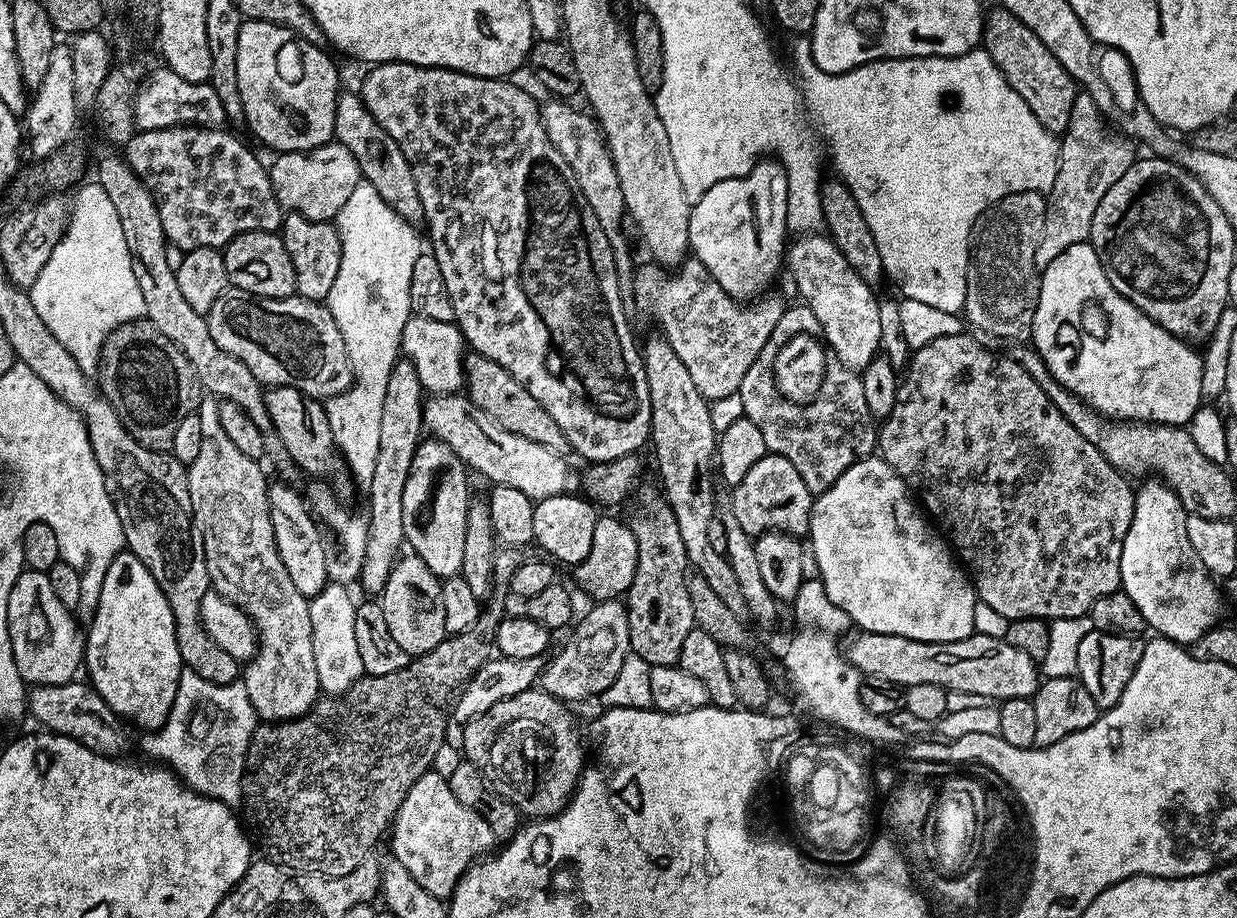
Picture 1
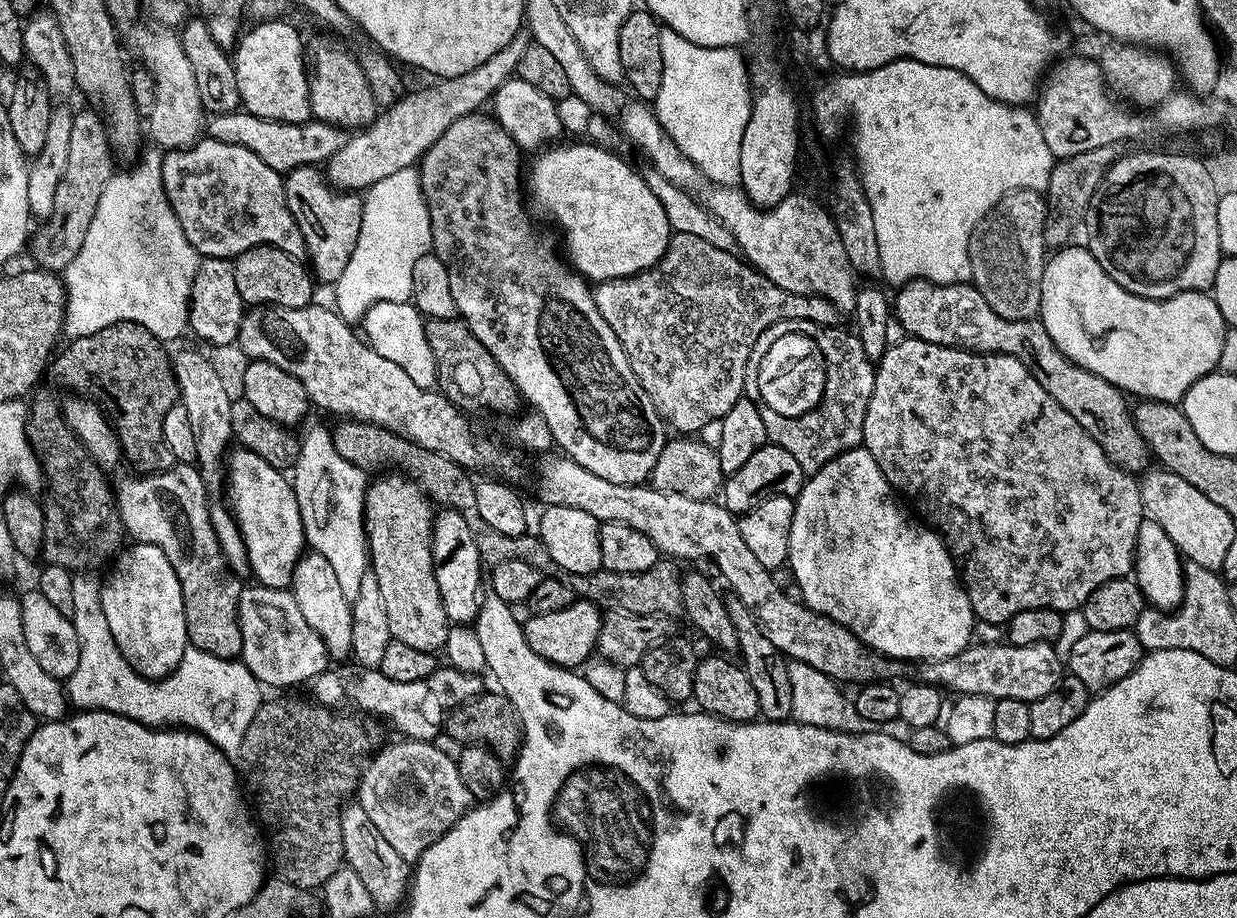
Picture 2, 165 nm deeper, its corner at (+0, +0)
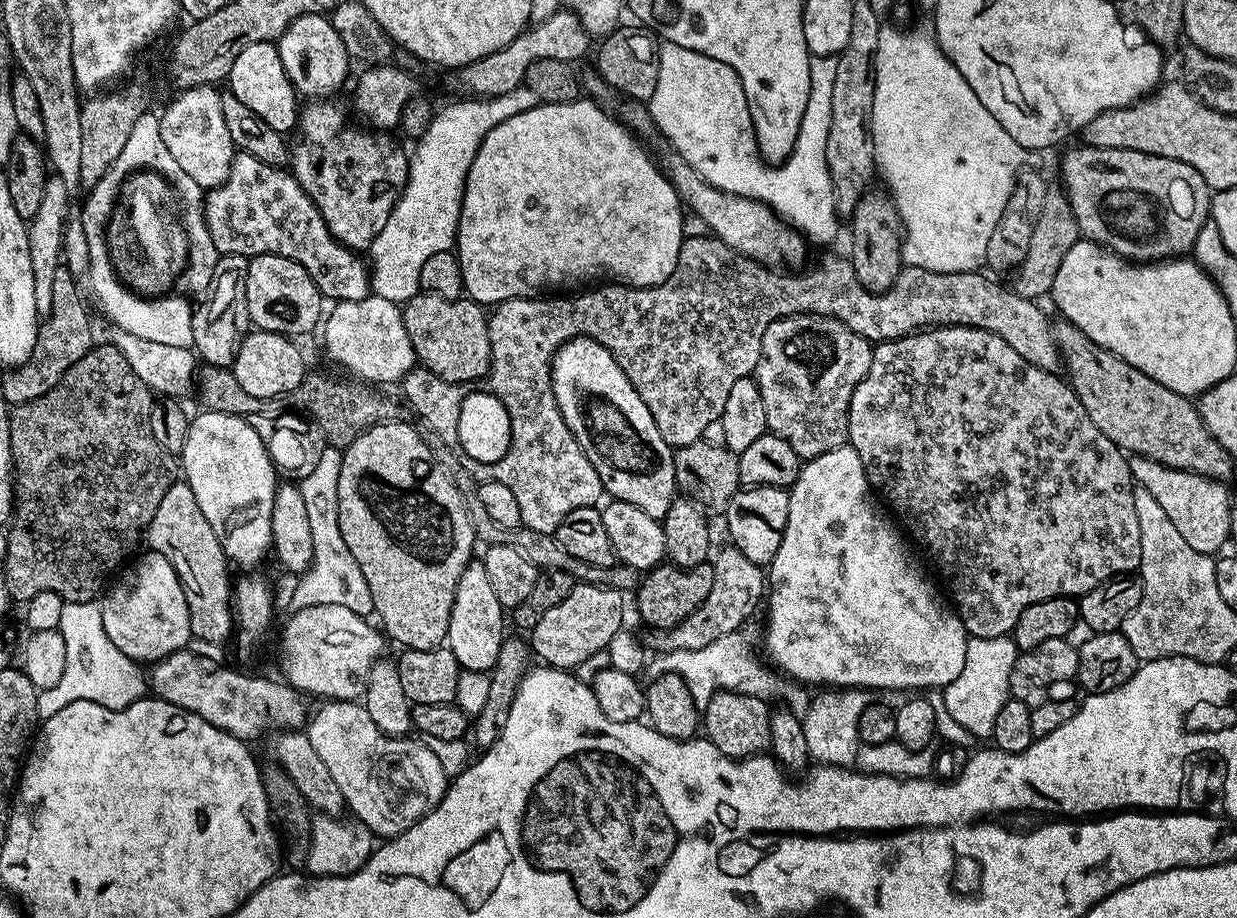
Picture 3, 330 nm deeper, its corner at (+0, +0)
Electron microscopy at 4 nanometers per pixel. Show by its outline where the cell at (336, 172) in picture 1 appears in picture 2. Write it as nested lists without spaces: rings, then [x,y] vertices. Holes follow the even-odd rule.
[[[522,30],[497,54],[466,74],[442,78],[432,86],[405,93],[394,106],[378,113],[371,125],[345,139],[342,148],[324,166],[329,183],[341,191],[362,192],[395,171],[413,167],[458,118],[479,111],[498,86],[515,75],[518,61],[530,43],[531,36]]]

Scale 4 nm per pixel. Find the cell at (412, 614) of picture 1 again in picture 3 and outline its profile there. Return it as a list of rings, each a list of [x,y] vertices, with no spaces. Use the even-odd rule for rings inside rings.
[[[403,419],[391,420],[385,424],[376,424],[370,430],[358,434],[350,446],[343,449],[338,470],[338,530],[342,530],[342,542],[346,542],[346,550],[354,554],[354,562],[358,562],[358,570],[362,570],[362,578],[366,578],[366,586],[370,586],[372,611],[379,627],[389,641],[397,640],[401,649],[413,648],[414,650],[430,650],[441,647],[448,639],[450,626],[450,610],[454,606],[454,590],[458,586],[460,571],[463,570],[474,558],[472,552],[478,547],[476,531],[470,522],[470,514],[464,505],[465,493],[461,492],[456,484],[453,473],[447,472],[436,461],[434,453],[428,449],[428,444],[411,428],[404,424]]]

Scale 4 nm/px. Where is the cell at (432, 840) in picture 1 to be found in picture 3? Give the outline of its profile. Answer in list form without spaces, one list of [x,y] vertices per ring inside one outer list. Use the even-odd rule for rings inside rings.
[[[342,700],[324,702],[321,705],[317,712],[315,709],[311,713],[306,725],[310,746],[314,746],[322,762],[326,762],[330,774],[334,774],[334,782],[338,782],[338,790],[342,790],[347,811],[355,819],[363,822],[377,837],[391,838],[410,830],[414,822],[440,805],[448,792],[450,778],[446,770],[442,769],[442,762],[434,754],[431,745],[419,739],[410,740],[411,737],[408,736],[387,735],[374,724],[363,703]]]

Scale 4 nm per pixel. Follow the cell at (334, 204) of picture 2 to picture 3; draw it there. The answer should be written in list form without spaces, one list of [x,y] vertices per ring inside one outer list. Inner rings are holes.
[[[316,98],[303,105],[298,116],[298,133],[300,132],[300,145],[293,147],[290,152],[290,172],[296,177],[302,190],[318,206],[330,234],[338,242],[353,250],[371,249],[374,238],[386,226],[386,218],[390,214],[404,183],[408,180],[408,162],[410,159],[407,151],[400,149],[398,141],[384,130],[373,130],[359,123],[351,124],[348,121],[350,112],[347,107],[339,104],[336,98]]]

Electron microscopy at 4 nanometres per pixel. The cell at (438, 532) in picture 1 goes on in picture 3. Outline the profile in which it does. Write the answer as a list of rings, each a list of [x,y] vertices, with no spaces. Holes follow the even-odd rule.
[[[473,558],[460,571],[458,586],[454,590],[454,606],[450,610],[450,626],[446,641],[447,648],[452,651],[463,671],[488,672],[495,668],[498,650],[506,639],[504,616],[506,609],[494,595],[483,559]]]

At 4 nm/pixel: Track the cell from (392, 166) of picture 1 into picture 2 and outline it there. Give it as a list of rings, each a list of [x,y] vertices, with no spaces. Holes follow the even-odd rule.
[[[328,36],[314,37],[313,48],[311,44],[306,56],[312,116],[345,130],[362,130],[373,123],[380,109],[355,55],[340,48],[338,43],[332,42],[333,37]]]

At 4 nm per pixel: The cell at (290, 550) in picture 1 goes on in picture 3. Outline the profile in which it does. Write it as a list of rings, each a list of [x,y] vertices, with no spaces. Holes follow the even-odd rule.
[[[207,410],[201,413],[201,416],[191,417],[186,446],[178,454],[182,461],[182,476],[190,490],[194,490],[194,498],[198,498],[198,510],[206,514],[206,522],[210,522],[214,534],[218,534],[218,542],[229,561],[233,565],[241,564],[244,570],[248,570],[251,564],[262,563],[264,555],[269,555],[272,547],[270,518],[274,512],[278,473],[272,459],[266,454],[266,446],[262,446],[262,438],[254,434],[254,426],[250,426],[247,418]]]

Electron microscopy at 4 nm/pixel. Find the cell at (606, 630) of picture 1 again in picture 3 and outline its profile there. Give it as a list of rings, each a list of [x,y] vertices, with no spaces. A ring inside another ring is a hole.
[[[727,546],[715,553],[714,567],[714,590],[706,594],[706,602],[690,614],[678,626],[667,630],[652,630],[646,636],[646,644],[649,649],[654,649],[657,653],[673,650],[695,650],[707,646],[710,642],[717,641],[718,638],[725,637],[726,634],[734,634],[744,628],[743,624],[756,612],[756,607],[761,607],[766,596],[766,572],[761,565],[750,562],[742,550],[735,546]]]

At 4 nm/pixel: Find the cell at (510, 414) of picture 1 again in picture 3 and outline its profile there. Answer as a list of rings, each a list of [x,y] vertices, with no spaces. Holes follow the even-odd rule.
[[[419,291],[402,305],[406,334],[410,334],[410,342],[416,351],[417,361],[423,367],[438,374],[451,384],[471,385],[471,380],[487,377],[488,368],[492,365],[492,351],[490,350],[490,338],[488,337],[488,316],[485,309],[475,300],[461,298],[459,300],[447,300],[438,298],[433,292]]]

